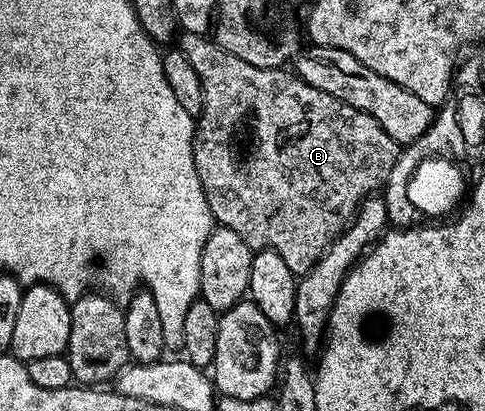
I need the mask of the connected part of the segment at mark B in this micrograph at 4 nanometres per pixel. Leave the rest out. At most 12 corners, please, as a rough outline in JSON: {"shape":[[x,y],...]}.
{"shape":[[208,34],[193,160],[214,220],[307,274],[399,144]]}

